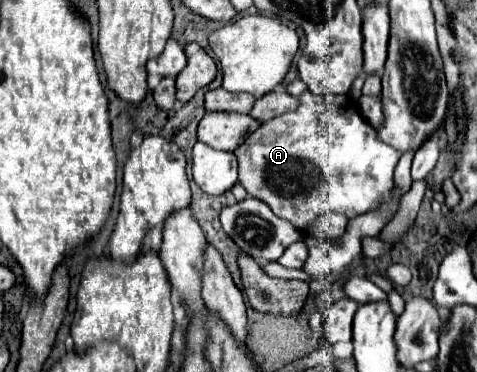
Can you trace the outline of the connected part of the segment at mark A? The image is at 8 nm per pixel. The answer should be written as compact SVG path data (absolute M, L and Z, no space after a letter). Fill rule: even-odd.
M303 92L299 96L297 110L263 122L255 134L249 134L249 138L235 150L235 156L243 188L251 196L269 204L273 214L289 220L297 230L307 232L309 222L323 212L343 212L347 218L353 218L387 200L393 188L393 170L401 154L393 146L377 140L375 128L361 116L357 102L349 96L315 96L311 92Z

